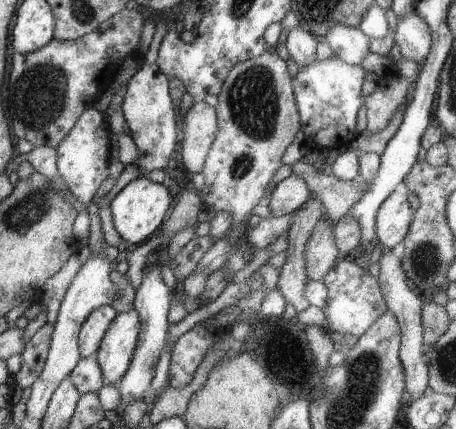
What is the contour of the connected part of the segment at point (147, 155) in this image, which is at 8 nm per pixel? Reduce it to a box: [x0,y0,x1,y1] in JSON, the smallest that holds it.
[120,23,177,176]

